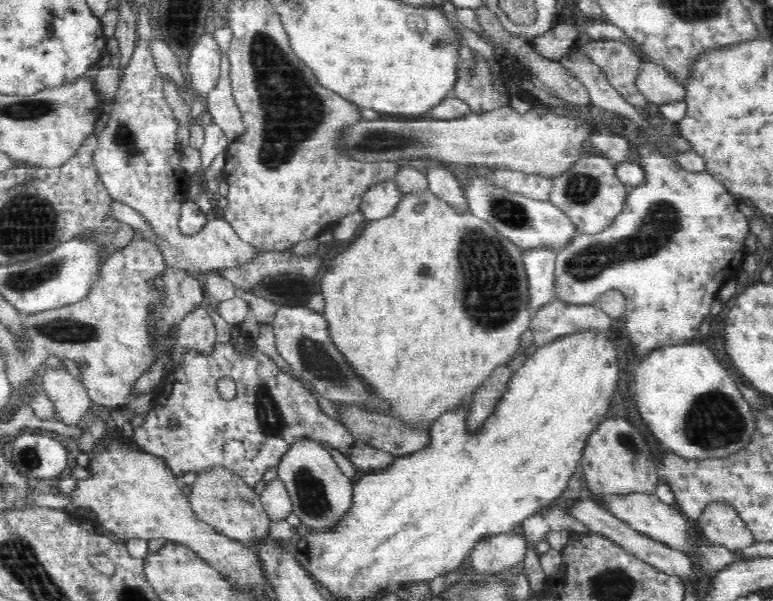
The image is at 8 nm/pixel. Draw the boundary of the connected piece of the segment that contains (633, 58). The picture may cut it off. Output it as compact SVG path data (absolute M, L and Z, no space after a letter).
M586 39L578 48L587 52L598 66L601 66L606 79L616 90L634 107L643 107L646 104L644 96L634 85L636 72L642 64L640 57L630 44L623 41Z

